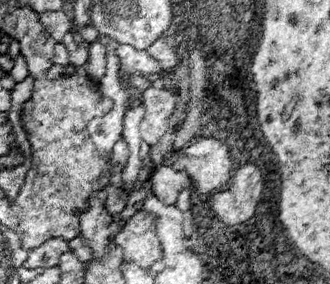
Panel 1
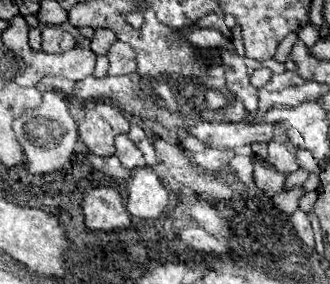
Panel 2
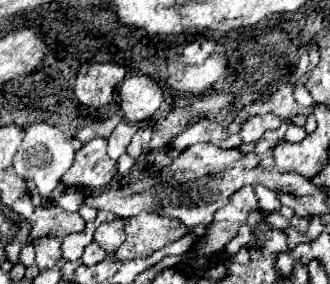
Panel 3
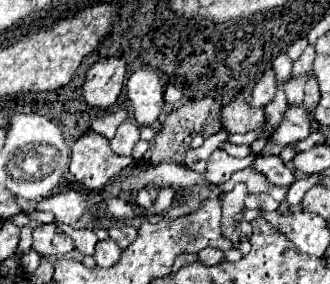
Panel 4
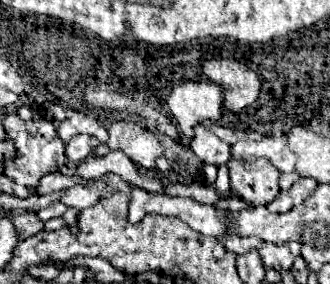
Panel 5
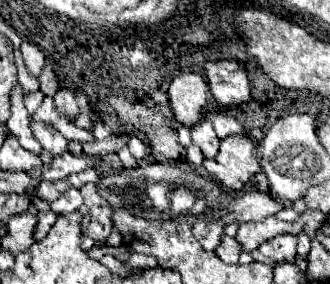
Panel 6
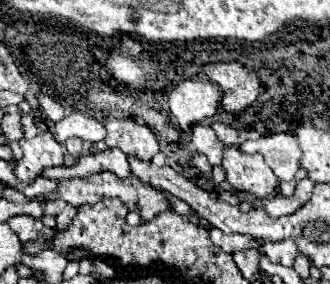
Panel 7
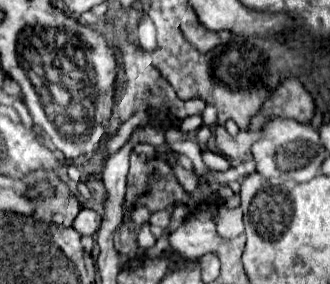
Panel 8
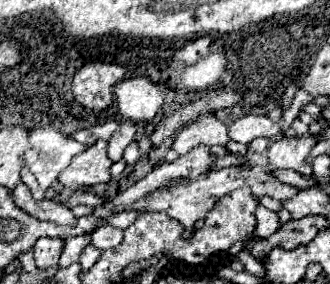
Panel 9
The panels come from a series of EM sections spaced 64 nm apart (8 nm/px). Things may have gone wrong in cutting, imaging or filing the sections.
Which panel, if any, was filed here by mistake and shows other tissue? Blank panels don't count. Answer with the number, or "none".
8

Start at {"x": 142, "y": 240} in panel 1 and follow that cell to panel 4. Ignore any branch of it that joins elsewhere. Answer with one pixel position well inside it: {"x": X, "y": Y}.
{"x": 92, "y": 163}

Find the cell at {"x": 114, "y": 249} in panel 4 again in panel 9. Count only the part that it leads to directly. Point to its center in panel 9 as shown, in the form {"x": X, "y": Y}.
{"x": 89, "y": 255}

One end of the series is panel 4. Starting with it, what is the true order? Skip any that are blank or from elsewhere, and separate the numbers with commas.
4, 6, 2, 3, 9, 7, 5, 1

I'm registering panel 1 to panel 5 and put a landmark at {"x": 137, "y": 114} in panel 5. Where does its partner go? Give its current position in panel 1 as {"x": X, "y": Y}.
{"x": 187, "y": 109}

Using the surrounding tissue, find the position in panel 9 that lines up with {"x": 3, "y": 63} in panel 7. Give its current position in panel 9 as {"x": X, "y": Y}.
{"x": 326, "y": 63}

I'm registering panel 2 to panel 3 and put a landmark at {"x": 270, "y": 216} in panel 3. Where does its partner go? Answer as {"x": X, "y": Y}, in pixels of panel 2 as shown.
{"x": 266, "y": 61}

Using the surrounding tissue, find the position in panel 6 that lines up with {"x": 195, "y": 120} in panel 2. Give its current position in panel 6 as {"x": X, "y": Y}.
{"x": 141, "y": 173}

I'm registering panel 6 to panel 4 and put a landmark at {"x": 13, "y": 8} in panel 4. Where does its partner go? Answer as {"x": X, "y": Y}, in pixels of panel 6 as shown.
{"x": 316, "y": 8}

